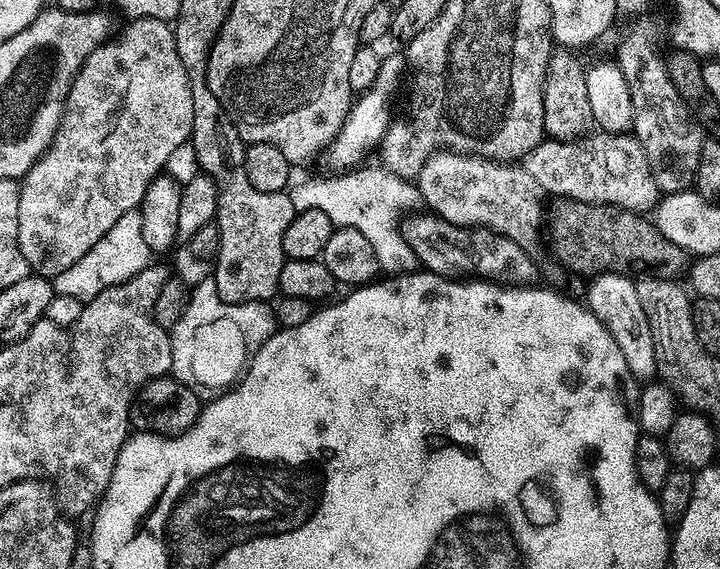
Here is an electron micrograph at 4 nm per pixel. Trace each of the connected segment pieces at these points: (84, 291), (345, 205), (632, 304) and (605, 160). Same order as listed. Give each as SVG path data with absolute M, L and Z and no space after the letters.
M133 210L122 214L122 218L118 218L118 222L114 222L114 226L110 226L110 230L106 230L106 234L102 234L102 238L98 238L98 242L74 262L74 266L66 266L62 274L51 277L52 287L57 296L87 302L102 294L102 290L134 278L134 274L148 267L149 263L150 253L142 239L142 218L139 211Z
M382 166L375 167L362 168L342 176L304 180L300 184L301 190L289 191L288 197L297 208L303 206L325 211L332 224L342 228L352 228L352 220L348 220L348 216L356 216L356 212L360 212L360 216L368 216L368 212L376 212L376 216L380 216L380 212L384 212L380 204L388 200L388 204L392 204L392 224L402 224L401 212L411 211L416 202L423 201L420 189L405 177L395 175Z
M602 272L588 290L586 307L596 315L598 322L606 326L611 337L618 344L621 353L625 355L626 366L630 367L633 377L640 382L646 382L656 376L657 356L654 354L653 331L646 312L639 301L635 281L624 275L614 275L613 272Z
M597 131L582 140L554 140L546 138L522 161L523 168L541 184L549 197L577 200L587 204L612 204L625 212L648 214L662 199L662 193L654 182L650 162L646 162L644 145L632 134Z

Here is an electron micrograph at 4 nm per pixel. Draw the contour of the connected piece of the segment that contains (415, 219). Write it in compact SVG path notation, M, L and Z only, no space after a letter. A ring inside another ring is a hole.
M416 214L409 215L409 220L407 217L403 221L402 231L408 245L414 250L417 261L427 271L449 278L486 280L493 284L503 284L509 288L531 288L541 283L540 268L532 261L534 259L533 253L526 251L522 246L511 241L510 238L486 228L454 225L435 214L427 214L428 216L414 215Z

